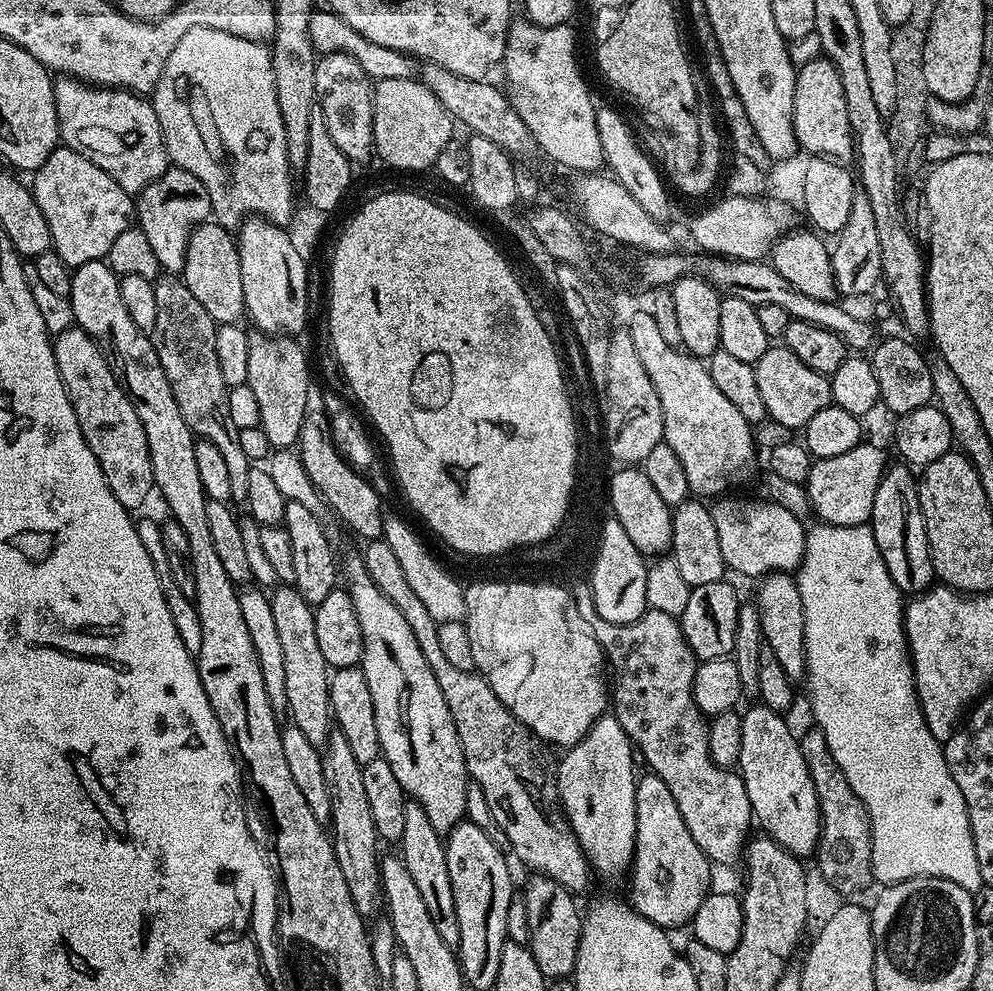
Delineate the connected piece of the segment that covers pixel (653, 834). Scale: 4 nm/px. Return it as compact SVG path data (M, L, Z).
M641 775L636 781L636 849L630 869L630 903L637 914L665 930L691 925L698 906L702 906L713 887L712 868L713 861L690 838L670 786L657 776Z

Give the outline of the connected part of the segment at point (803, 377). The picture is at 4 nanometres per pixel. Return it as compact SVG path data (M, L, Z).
M770 346L766 354L756 360L754 378L758 382L758 390L762 390L762 398L768 411L767 419L782 422L782 426L793 430L803 429L810 418L818 414L818 410L827 408L832 403L829 377L806 366L806 362L798 358L798 354L783 346Z

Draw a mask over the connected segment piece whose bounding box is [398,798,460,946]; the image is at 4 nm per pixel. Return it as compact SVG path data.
M405 799L406 810L402 813L402 838L398 841L398 855L404 861L406 870L410 870L410 878L418 886L422 898L426 902L426 910L430 910L430 918L438 934L447 944L453 946L460 943L458 930L458 910L454 906L454 886L450 886L450 866L446 866L446 844L442 834L434 830L426 810L417 800Z

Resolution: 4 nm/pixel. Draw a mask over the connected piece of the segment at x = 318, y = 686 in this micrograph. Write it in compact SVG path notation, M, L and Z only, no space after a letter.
M279 585L271 593L270 602L285 659L284 682L289 717L293 718L293 727L302 730L312 745L323 747L332 731L328 692L330 676L322 650L319 649L318 638L315 637L314 610L293 585Z

